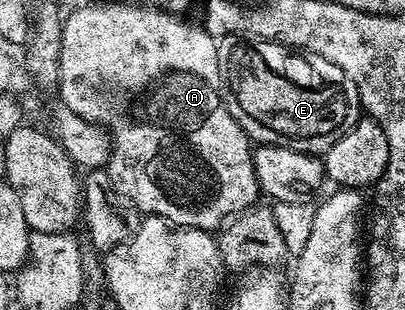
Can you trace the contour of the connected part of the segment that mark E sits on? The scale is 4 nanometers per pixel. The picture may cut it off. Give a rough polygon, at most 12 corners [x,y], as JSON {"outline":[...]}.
{"outline":[[280,42],[218,43],[252,143],[322,156],[359,121],[349,76]]}

